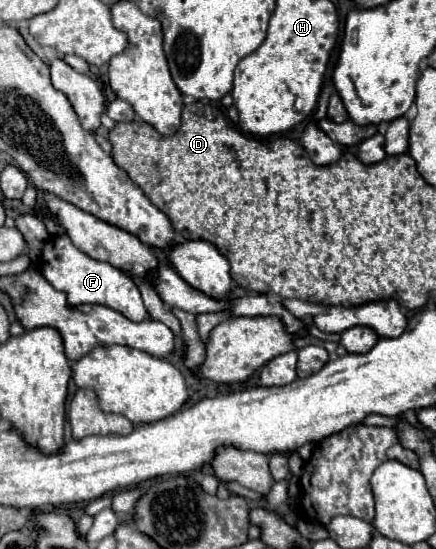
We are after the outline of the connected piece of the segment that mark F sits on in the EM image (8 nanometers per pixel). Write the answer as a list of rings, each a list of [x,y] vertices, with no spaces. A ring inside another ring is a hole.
[[[56,236],[56,238],[52,238],[44,244],[40,272],[56,290],[66,292],[68,302],[72,306],[78,306],[78,304],[104,304],[108,308],[118,310],[120,314],[124,314],[132,322],[142,322],[144,318],[148,318],[148,312],[144,308],[140,290],[134,284],[134,280],[130,276],[126,276],[122,270],[112,268],[106,262],[92,260],[90,256],[80,252],[68,236]]]

